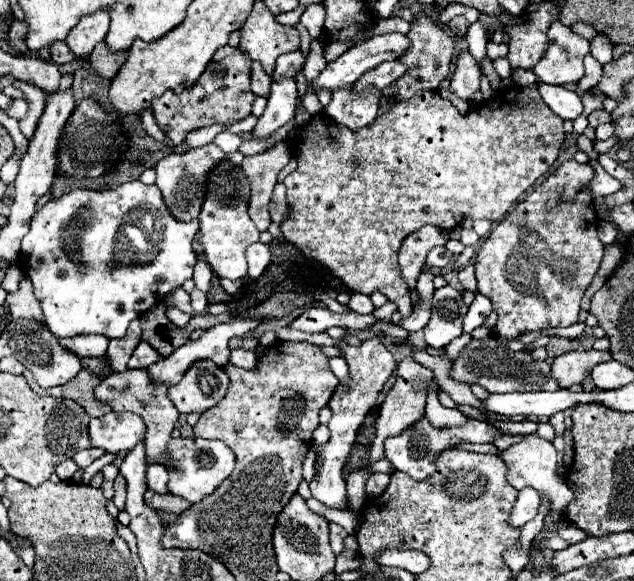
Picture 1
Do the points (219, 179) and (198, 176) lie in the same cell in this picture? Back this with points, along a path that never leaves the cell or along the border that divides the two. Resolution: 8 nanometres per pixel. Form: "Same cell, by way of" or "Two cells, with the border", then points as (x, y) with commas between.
Two cells, with the border (199, 219), (202, 204), (204, 203), (206, 197), (206, 190), (209, 183), (209, 175), (214, 171), (214, 168), (219, 167), (219, 165), (226, 159)

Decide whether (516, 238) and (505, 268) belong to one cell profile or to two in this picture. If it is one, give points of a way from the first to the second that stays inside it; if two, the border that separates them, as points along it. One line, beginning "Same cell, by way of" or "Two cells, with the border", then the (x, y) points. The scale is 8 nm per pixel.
Same cell, by way of (501, 263)

